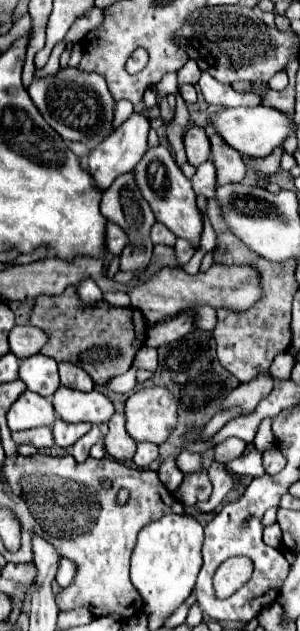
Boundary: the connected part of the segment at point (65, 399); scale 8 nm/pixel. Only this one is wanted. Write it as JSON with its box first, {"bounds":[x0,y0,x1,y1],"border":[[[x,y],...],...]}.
{"bounds":[50,386,114,424],"border":[[[60,386],[50,400],[54,404],[54,410],[64,422],[100,424],[100,422],[108,422],[110,416],[114,414],[114,404],[110,402],[108,396],[104,396],[98,390],[80,392]]]}

